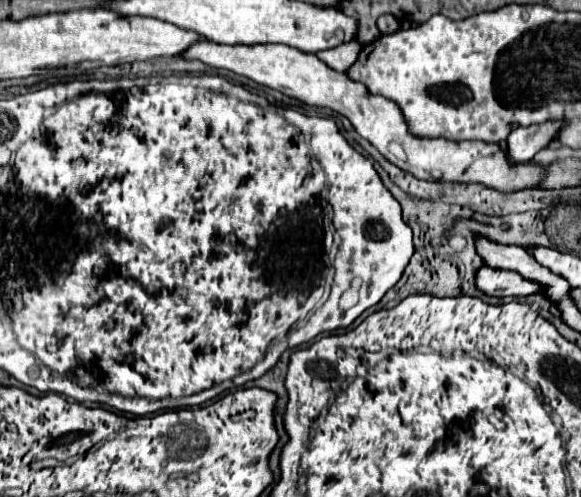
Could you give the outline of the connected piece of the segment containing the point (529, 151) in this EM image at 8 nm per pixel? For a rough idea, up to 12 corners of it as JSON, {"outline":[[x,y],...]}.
{"outline":[[564,121],[516,127],[508,137],[508,159],[532,157],[550,145]]}

